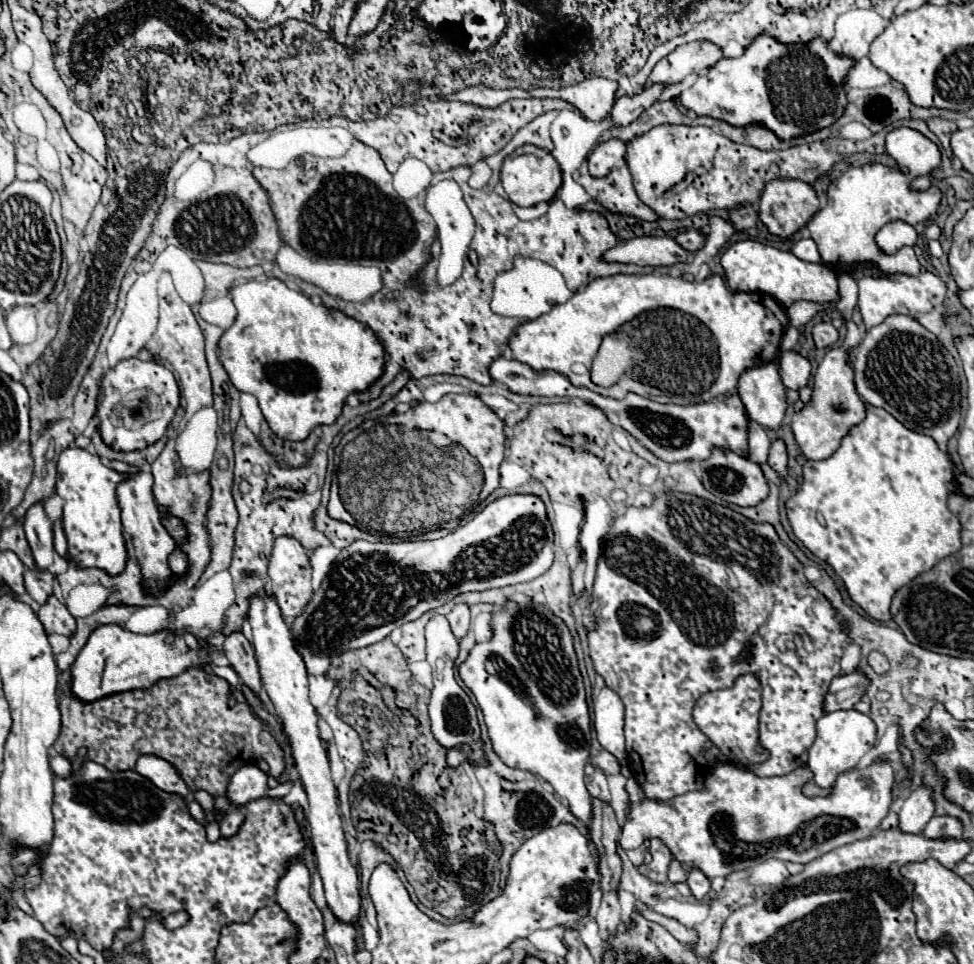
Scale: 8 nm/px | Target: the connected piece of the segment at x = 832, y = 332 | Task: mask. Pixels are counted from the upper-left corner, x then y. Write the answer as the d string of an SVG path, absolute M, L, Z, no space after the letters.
M819 322L813 328L813 340L815 340L817 348L827 348L827 346L835 344L837 338L839 338L839 334L831 322Z

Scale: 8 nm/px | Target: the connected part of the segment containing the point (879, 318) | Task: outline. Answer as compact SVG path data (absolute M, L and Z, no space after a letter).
M921 272L919 276L905 276L905 274L893 274L887 278L861 278L859 280L859 310L863 314L863 322L867 328L873 328L875 324L883 322L889 314L923 314L931 312L933 308L941 306L945 298L945 282L931 274Z

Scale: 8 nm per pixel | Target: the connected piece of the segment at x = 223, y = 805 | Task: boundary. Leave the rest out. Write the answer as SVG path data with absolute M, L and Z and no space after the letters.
M223 796L223 798L215 798L215 810L221 814L221 820L219 820L221 834L225 838L233 836L239 830L239 826L243 824L243 820L245 820L241 808L231 806L231 802L227 802L227 796Z

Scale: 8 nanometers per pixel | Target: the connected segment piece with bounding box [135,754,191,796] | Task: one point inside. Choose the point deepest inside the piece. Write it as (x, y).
(162, 774)

